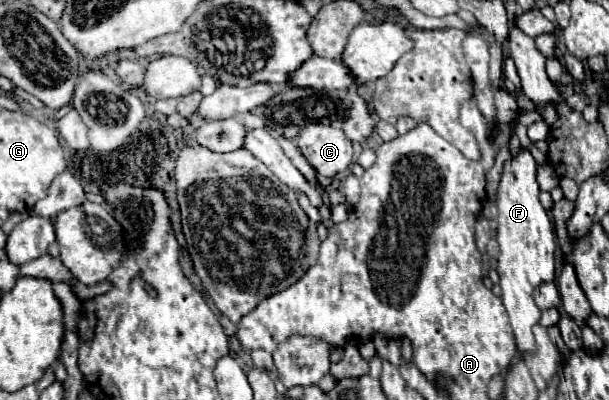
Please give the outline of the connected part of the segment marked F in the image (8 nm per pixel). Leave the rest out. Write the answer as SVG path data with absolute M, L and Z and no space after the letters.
M522 151L516 159L506 161L498 187L498 275L502 287L502 303L514 329L516 347L520 353L534 353L532 327L540 321L540 309L534 303L532 291L546 281L554 281L554 251L556 235L546 209L540 205L540 189L536 183L536 163L530 151Z

